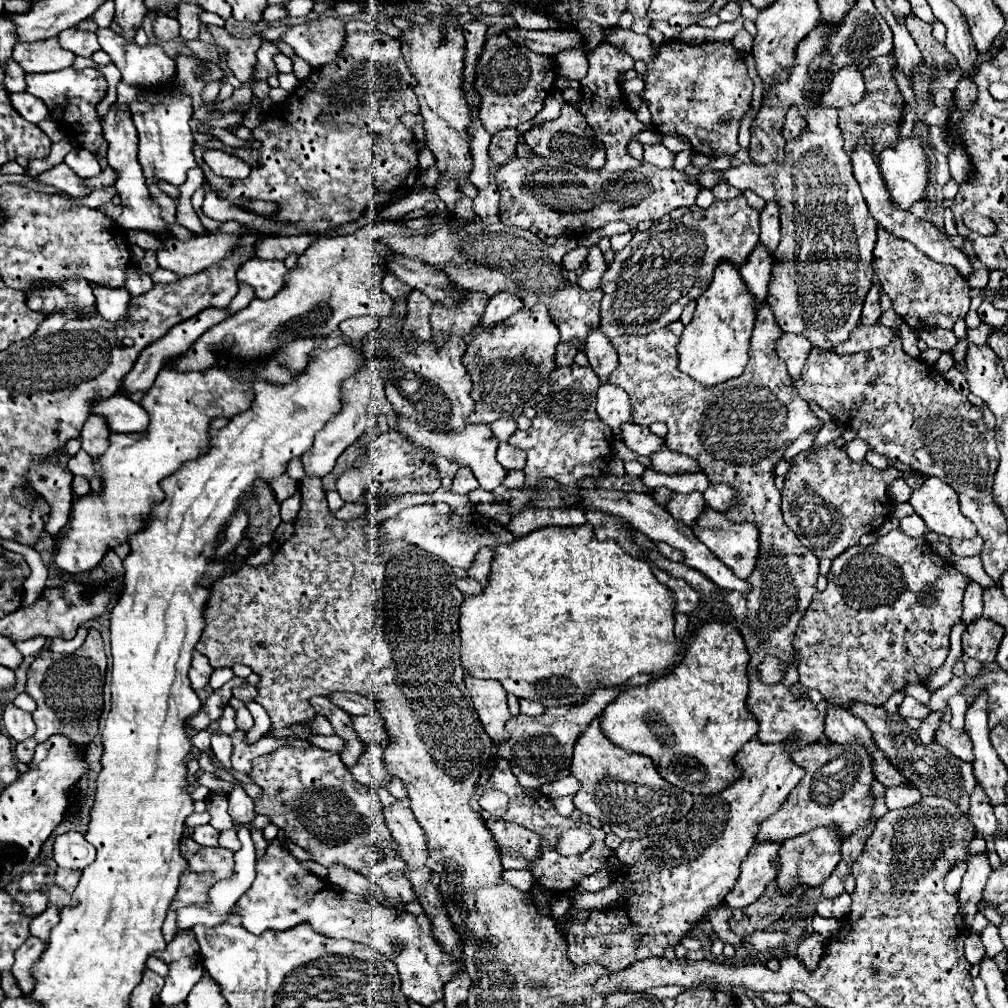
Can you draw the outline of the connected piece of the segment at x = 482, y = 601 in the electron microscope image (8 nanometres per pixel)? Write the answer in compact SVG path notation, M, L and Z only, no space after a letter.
M585 522L583 526L547 526L539 528L525 538L515 540L513 544L499 546L495 550L497 556L493 556L491 562L491 574L489 574L489 586L483 588L481 596L465 596L465 602L461 606L459 626L461 626L461 664L463 668L471 670L477 678L495 678L503 684L503 688L509 694L515 694L517 698L529 698L539 700L543 706L563 706L563 704L579 704L585 698L585 692L591 692L595 688L615 686L623 684L625 680L637 676L637 674L663 674L665 670L673 668L679 650L681 640L675 638L675 612L673 612L673 592L661 584L649 564L645 560L637 560L635 556L627 556L627 552L615 542L615 540L597 540L593 534L593 526Z

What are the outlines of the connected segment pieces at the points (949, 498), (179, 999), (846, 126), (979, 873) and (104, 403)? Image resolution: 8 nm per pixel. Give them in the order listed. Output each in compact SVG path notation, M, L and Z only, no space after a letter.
M925 478L919 488L911 490L909 504L925 520L927 528L937 534L961 540L977 534L975 524L965 520L953 488L939 478Z
M197 958L181 959L177 964L169 964L169 974L161 990L161 1002L165 1006L183 1004L204 971L202 962Z
M889 54L889 56L881 56L881 58L875 58L865 70L863 70L863 80L865 80L865 98L855 104L855 106L849 106L845 110L839 112L839 130L843 134L843 140L845 140L845 152L847 154L853 154L853 148L863 140L863 138L871 138L873 140L873 156L879 164L879 154L897 144L897 132L899 132L899 126L901 126L901 114L903 114L903 108L905 108L905 100L903 100L903 94L897 92L897 82L893 78L893 70L897 66L897 60L895 60L895 54Z
M987 852L973 854L967 860L967 864L969 864L969 868L963 876L963 884L961 884L957 898L959 898L959 904L961 904L961 914L973 918L973 914L977 912L977 904L981 902L981 892L983 892L987 878L991 876L993 870L991 870Z
M115 394L107 400L99 400L93 406L93 412L105 416L113 432L137 434L149 426L149 416L147 416L145 408L141 408L141 404L137 404L131 398L121 396L121 394Z

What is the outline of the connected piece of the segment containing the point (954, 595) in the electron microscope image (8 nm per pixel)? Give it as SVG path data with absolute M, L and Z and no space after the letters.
M891 530L889 534L881 536L871 546L847 548L841 556L837 556L837 560L833 560L827 578L829 578L827 588L823 592L817 592L817 596L813 596L813 604L809 604L805 616L801 618L801 624L797 626L797 634L795 634L795 642L793 642L793 646L797 650L797 656L799 656L799 666L797 668L799 668L801 684L807 686L807 688L819 690L825 700L835 702L835 704L847 704L847 702L857 700L857 702L867 702L867 704L873 704L873 706L881 706L895 692L905 692L905 686L909 686L909 684L927 684L927 678L931 676L931 672L939 670L943 666L947 654L949 654L949 630L955 622L961 620L963 590L965 590L969 578L959 574L949 564L949 560L935 554L933 548L927 542L923 542L921 538L907 536L903 530Z

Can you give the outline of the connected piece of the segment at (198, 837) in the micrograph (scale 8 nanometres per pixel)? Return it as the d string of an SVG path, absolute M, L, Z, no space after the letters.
M203 824L203 826L195 826L193 828L193 836L195 842L203 844L203 846L217 846L219 840L219 832L211 826L211 824Z

